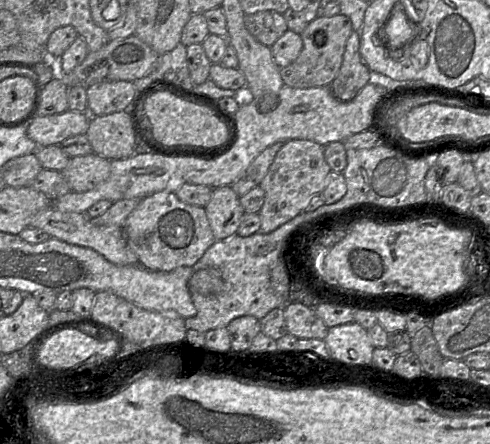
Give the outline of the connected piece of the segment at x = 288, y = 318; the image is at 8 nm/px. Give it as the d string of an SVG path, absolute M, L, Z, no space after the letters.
M287 302L284 308L284 319L287 331L298 339L322 339L324 340L328 327L315 311L300 303Z

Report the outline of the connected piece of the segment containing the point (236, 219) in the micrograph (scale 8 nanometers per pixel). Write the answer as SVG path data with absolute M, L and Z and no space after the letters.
M232 186L214 188L205 212L215 240L223 240L237 233L244 209Z

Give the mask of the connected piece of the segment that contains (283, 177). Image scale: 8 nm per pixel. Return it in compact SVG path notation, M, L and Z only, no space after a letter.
M295 139L285 142L277 152L267 174L259 184L265 192L264 204L259 211L261 219L259 233L270 233L304 211L310 199L316 194L321 194L324 190L330 172L331 168L324 157L324 146L309 140Z

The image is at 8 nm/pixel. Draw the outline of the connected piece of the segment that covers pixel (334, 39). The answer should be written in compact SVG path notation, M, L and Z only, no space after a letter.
M341 14L332 17L318 16L309 22L300 34L303 47L299 56L293 63L280 69L284 85L300 89L330 86L340 70L346 43L352 32L350 19Z

